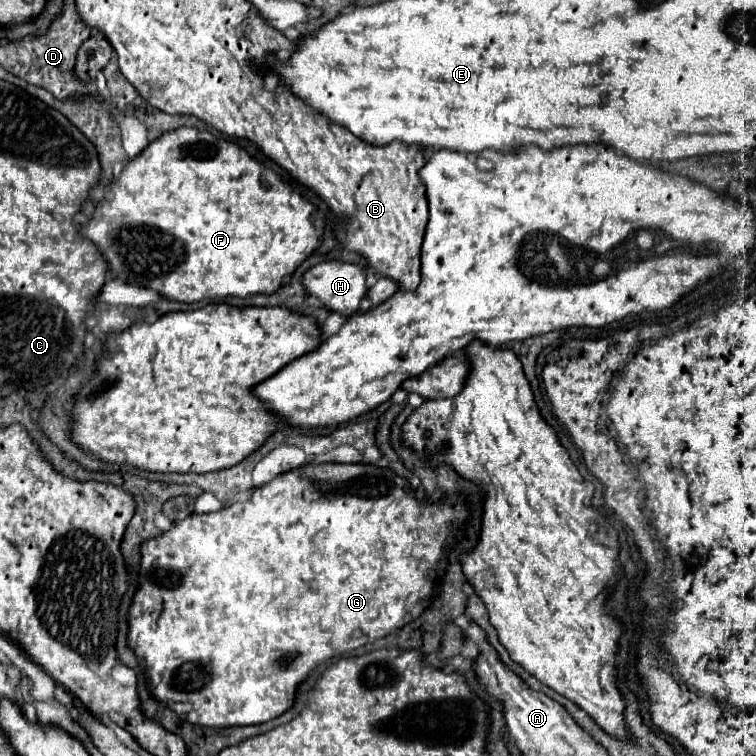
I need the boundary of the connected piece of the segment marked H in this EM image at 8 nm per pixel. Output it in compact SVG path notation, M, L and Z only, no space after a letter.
M320 262L304 272L302 286L308 294L316 296L330 312L350 316L358 310L366 294L364 270L348 262Z

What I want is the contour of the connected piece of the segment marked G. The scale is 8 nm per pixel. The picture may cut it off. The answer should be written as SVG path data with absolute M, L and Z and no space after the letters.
M308 462L304 466L298 466L294 470L288 470L280 476L276 476L274 480L262 484L262 488L254 488L250 500L246 502L234 502L230 506L224 506L222 510L216 510L216 512L208 512L208 514L190 514L188 518L184 520L178 520L174 522L174 526L168 530L168 532L162 532L160 536L156 538L150 538L146 542L140 544L140 570L138 570L138 590L134 592L132 596L132 604L128 608L128 648L136 654L136 656L142 656L144 660L144 668L148 672L148 678L150 678L150 692L154 698L162 700L170 710L174 710L180 718L192 722L192 724L202 724L202 726L214 726L214 728L226 728L226 726L246 726L246 724L262 724L262 722L268 722L276 716L280 716L284 710L288 710L292 706L292 700L294 700L294 692L296 692L296 686L300 684L300 680L306 678L306 674L316 668L320 662L332 658L332 656L338 656L342 652L348 652L348 650L354 650L354 648L360 648L364 646L366 642L374 642L378 638L384 638L386 634L390 634L392 630L398 630L402 628L404 624L412 622L414 618L420 616L420 612L432 602L434 598L434 584L438 573L438 562L442 560L442 556L446 555L447 539L450 537L452 530L459 529L458 522L464 522L468 518L468 510L464 508L462 502L450 502L450 500L444 500L444 504L424 504L420 500L416 500L414 496L414 490L410 488L410 482L396 476L394 472L390 472L388 468L378 468L378 466L372 466L372 464L332 464L332 462L322 462L322 464L316 464L316 462Z

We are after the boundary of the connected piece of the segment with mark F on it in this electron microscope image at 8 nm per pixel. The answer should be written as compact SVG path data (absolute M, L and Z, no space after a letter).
M176 128L176 130L170 130L162 136L158 136L156 140L152 140L144 152L140 152L136 158L128 160L126 170L122 170L122 174L118 174L118 178L114 178L114 182L110 184L110 192L112 192L112 200L102 198L102 202L98 202L94 206L90 220L80 226L80 234L98 246L100 254L108 262L108 272L112 278L120 278L134 286L150 288L150 290L158 292L162 298L176 300L176 302L198 302L202 298L214 298L214 296L246 298L246 296L260 294L260 292L272 294L280 288L282 278L286 274L292 274L294 268L320 246L320 238L322 238L322 230L324 230L324 218L318 216L318 210L314 208L314 204L304 200L294 186L286 184L274 170L262 166L246 150L238 148L224 136L218 138L210 132L200 132L198 128Z

